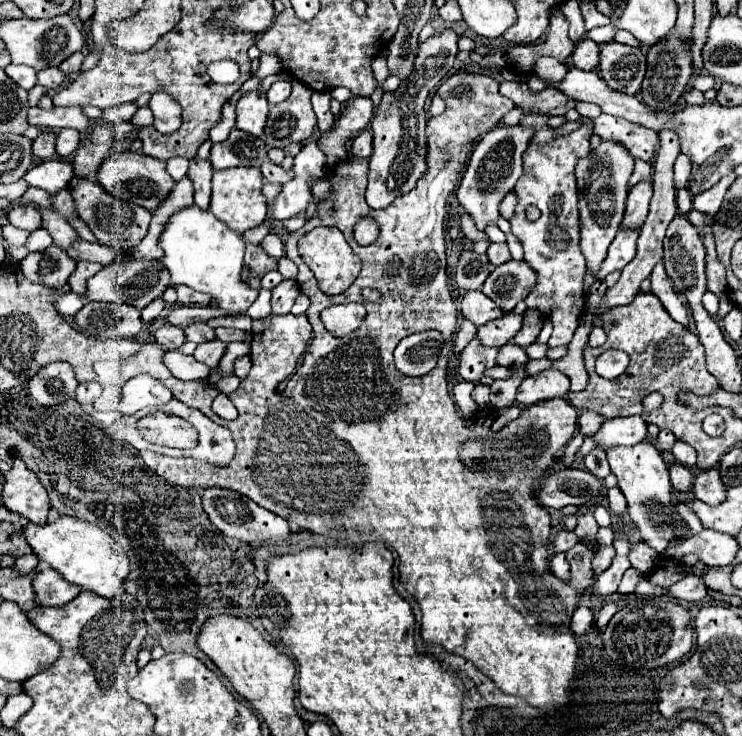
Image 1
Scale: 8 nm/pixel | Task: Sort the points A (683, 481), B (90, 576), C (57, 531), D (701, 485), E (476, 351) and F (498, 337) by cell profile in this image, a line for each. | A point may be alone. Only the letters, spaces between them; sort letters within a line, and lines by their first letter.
A
B C
D
E
F

